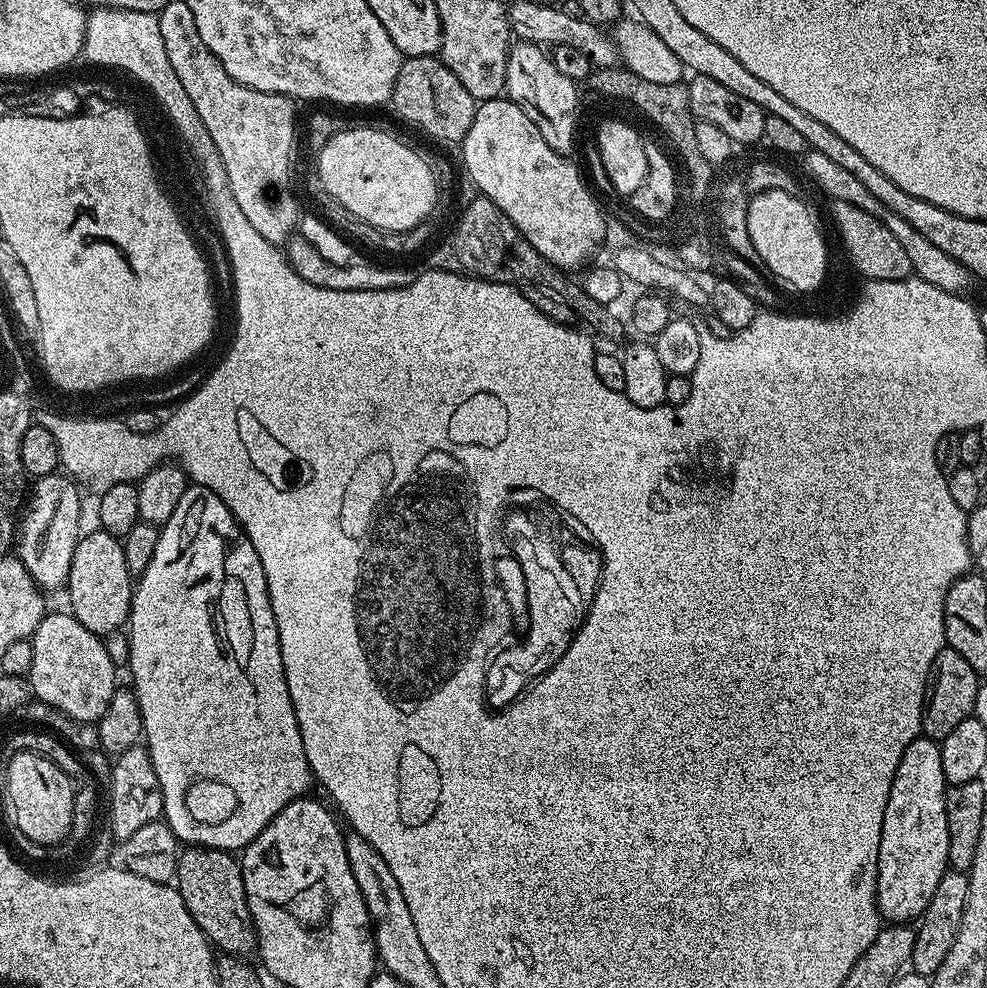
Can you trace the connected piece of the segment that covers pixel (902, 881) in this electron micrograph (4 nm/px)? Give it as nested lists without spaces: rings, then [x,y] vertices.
[[[917,736],[902,754],[878,842],[876,871],[876,908],[888,922],[912,922],[934,898],[948,866],[948,827],[946,826],[946,781],[942,774],[940,745],[929,736]]]

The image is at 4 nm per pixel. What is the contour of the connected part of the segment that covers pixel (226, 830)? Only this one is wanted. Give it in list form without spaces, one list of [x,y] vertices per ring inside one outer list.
[[[192,484],[185,488],[182,498],[178,498],[178,506],[174,506],[170,518],[160,528],[158,546],[154,546],[152,561],[135,581],[132,590],[132,608],[126,621],[127,632],[128,672],[132,675],[130,688],[136,693],[136,702],[140,707],[142,740],[148,749],[148,757],[158,780],[163,804],[163,823],[167,824],[176,835],[177,841],[184,846],[220,848],[231,854],[244,849],[289,802],[307,797],[311,793],[308,791],[314,788],[314,777],[312,767],[308,765],[306,750],[302,746],[302,734],[298,730],[298,718],[290,702],[290,690],[286,686],[278,626],[274,622],[262,562],[250,538],[236,523],[222,498],[218,498],[218,494],[206,490],[201,484]]]

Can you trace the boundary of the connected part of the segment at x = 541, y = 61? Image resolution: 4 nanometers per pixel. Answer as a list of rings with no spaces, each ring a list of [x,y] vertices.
[[[516,42],[508,49],[508,61],[504,74],[504,92],[538,126],[546,146],[561,154],[571,153],[576,140],[576,107],[580,96],[576,93],[577,81],[566,78],[558,66],[552,64],[551,55],[539,44]]]

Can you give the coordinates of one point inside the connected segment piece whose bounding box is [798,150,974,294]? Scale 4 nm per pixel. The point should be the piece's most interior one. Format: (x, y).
(928, 263)

